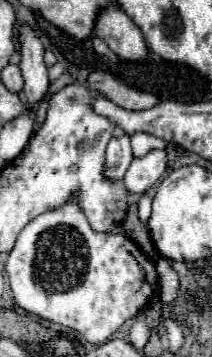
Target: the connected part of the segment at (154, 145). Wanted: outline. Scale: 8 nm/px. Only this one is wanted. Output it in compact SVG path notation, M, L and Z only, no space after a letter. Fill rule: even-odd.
M134 133L130 135L132 139L132 149L134 149L134 157L144 157L144 153L152 151L152 149L166 149L166 147L176 147L172 143L166 143L154 135L146 135L146 133Z

